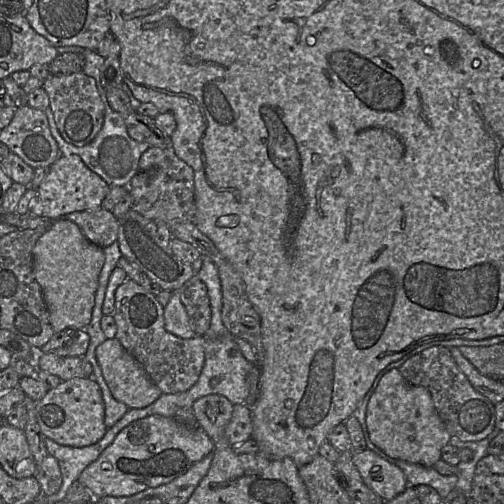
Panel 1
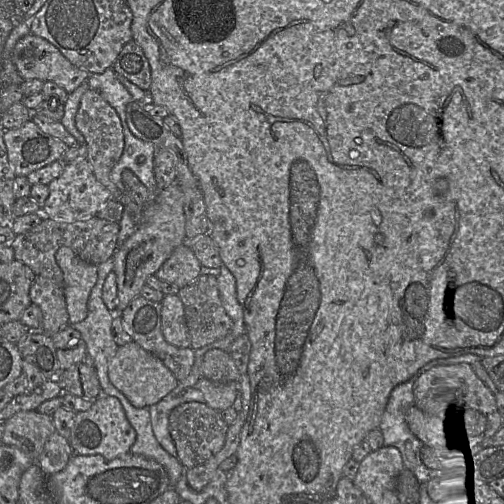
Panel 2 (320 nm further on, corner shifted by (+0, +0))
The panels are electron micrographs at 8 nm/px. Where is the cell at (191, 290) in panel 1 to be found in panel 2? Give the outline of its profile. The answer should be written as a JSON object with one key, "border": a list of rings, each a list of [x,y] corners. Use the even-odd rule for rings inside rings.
{"border":[[[199,275],[188,285],[179,288],[177,294],[184,307],[185,321],[190,335],[191,348],[197,350],[212,344],[232,331],[232,320],[224,310],[218,292],[217,277],[213,275]]]}

